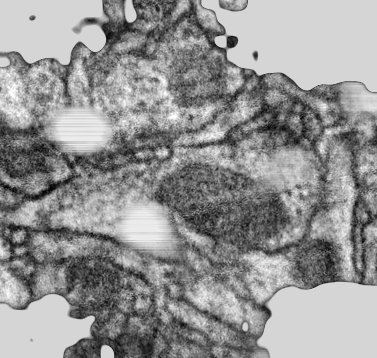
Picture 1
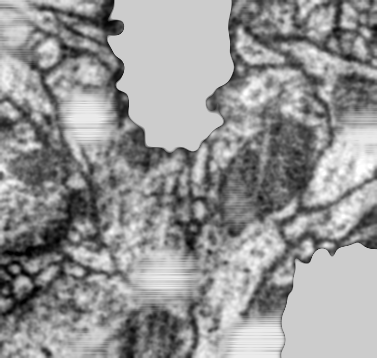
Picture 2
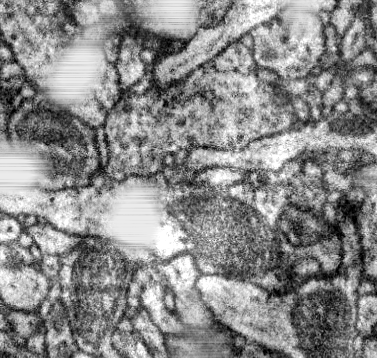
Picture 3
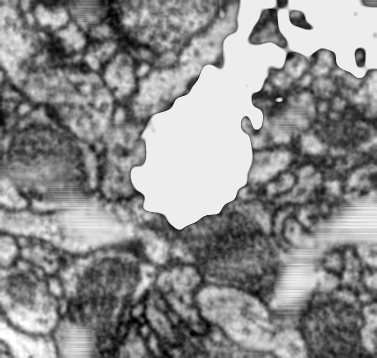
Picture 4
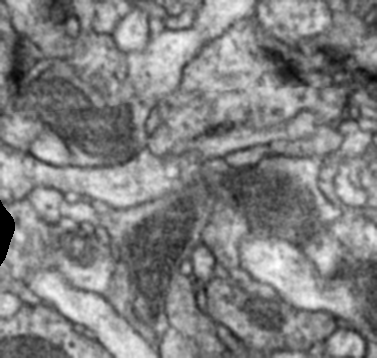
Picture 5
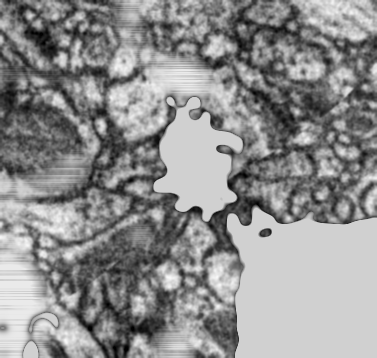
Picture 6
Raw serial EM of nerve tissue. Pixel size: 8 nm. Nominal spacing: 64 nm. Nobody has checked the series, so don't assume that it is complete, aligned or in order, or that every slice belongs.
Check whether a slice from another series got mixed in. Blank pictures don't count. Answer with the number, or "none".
none

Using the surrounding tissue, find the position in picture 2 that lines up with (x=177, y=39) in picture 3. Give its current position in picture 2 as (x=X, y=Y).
(x=62, y=201)

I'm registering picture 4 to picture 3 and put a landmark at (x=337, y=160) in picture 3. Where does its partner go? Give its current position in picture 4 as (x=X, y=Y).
(x=334, y=167)

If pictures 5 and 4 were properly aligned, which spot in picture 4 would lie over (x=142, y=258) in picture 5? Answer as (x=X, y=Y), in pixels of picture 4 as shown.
(x=93, y=301)

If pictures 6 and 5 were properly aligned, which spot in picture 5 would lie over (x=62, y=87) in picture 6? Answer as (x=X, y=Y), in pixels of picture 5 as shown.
(x=73, y=56)

